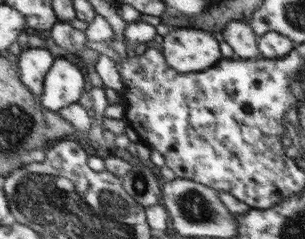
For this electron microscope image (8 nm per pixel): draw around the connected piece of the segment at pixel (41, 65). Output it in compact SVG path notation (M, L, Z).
M28 47L22 50L20 57L16 60L20 67L21 79L38 98L44 92L45 79L55 59L50 50Z

